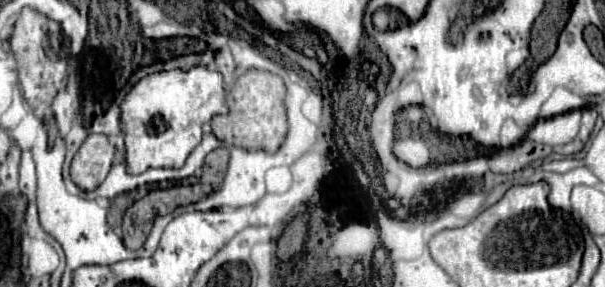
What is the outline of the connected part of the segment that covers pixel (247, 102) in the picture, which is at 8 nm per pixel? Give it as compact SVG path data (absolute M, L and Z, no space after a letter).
M248 70L244 72L234 88L228 94L228 108L230 112L226 116L214 116L212 118L212 132L216 134L216 138L220 142L224 142L226 146L242 146L246 150L266 150L266 152L276 152L280 148L280 144L284 142L288 124L286 124L286 108L284 108L284 96L286 96L286 86L282 82L280 76L272 74L272 72L264 72L264 70Z

